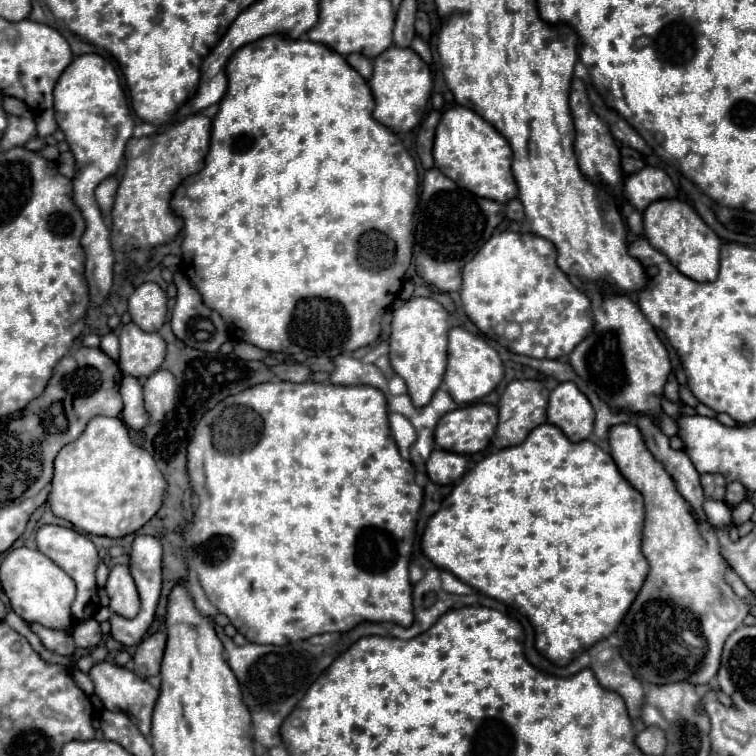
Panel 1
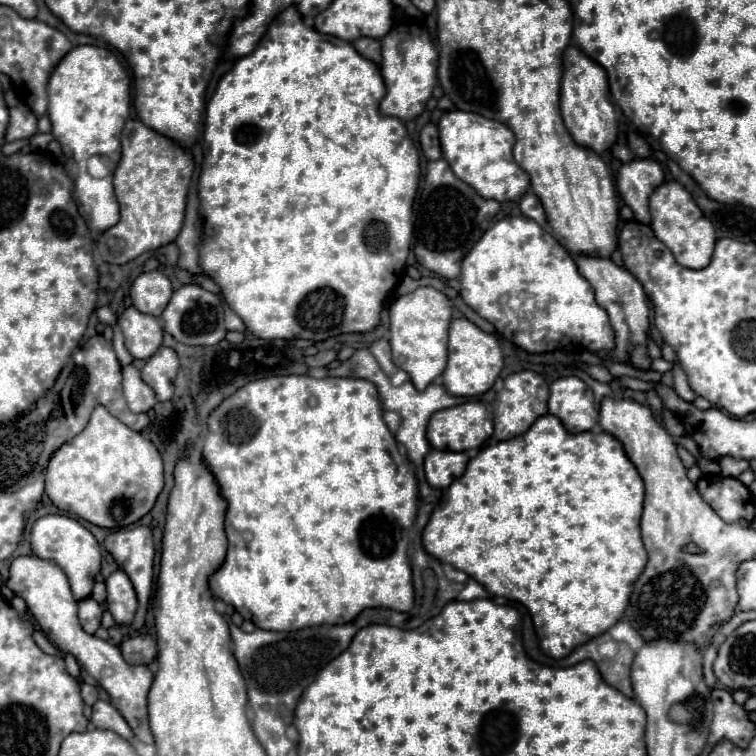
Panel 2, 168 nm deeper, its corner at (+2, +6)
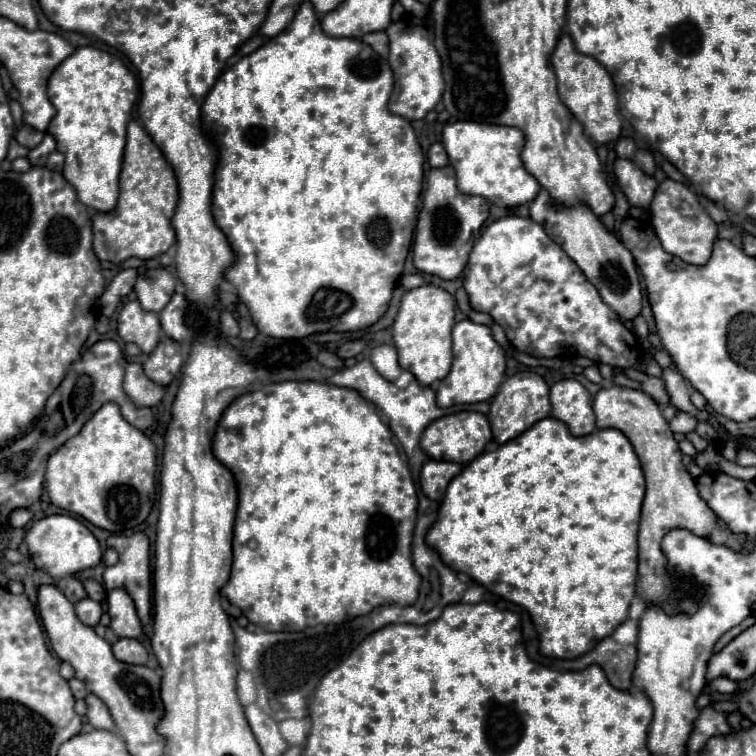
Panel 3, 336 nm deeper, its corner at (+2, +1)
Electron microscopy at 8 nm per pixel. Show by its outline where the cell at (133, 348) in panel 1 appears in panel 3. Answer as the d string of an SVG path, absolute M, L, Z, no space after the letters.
M137 299L129 301L119 313L117 331L125 343L137 343L143 353L151 353L161 337L159 315L141 309Z

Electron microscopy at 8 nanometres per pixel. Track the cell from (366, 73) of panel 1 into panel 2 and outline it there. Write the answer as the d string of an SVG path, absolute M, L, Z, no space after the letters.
M359 38L359 40L353 42L353 46L355 46L355 50L357 50L363 58L371 60L373 64L379 64L379 62L381 62L381 44L379 44L379 40Z

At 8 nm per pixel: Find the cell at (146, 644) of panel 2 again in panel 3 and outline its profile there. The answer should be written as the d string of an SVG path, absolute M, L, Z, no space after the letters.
M117 639L117 643L113 643L113 655L131 665L147 663L147 649L137 639Z

